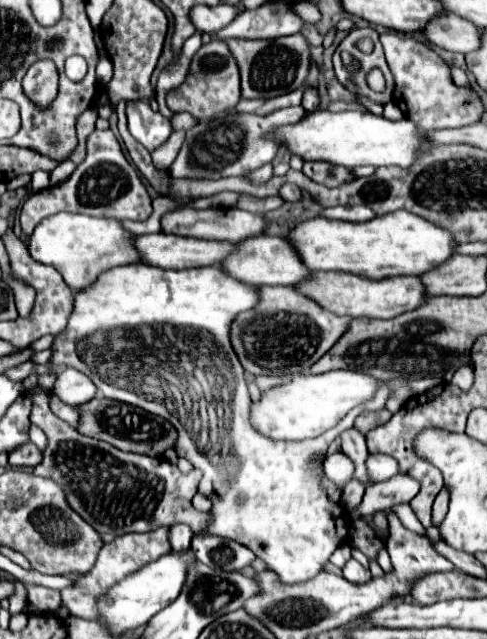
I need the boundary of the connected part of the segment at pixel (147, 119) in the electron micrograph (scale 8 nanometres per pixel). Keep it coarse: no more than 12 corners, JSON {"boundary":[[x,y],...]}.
{"boundary":[[128,101],[132,137],[148,151],[172,133],[170,119],[146,101]]}

